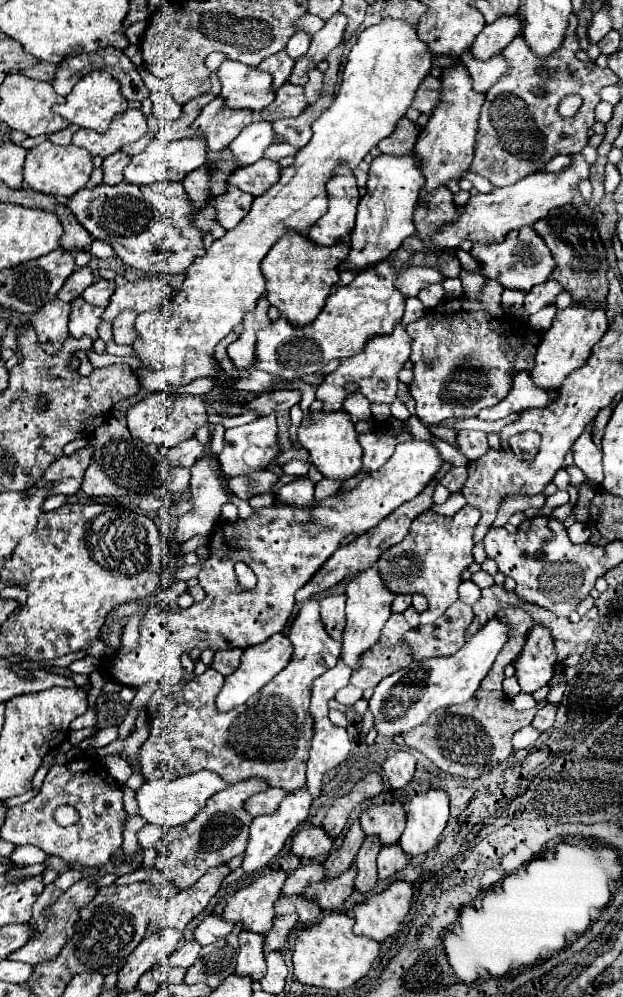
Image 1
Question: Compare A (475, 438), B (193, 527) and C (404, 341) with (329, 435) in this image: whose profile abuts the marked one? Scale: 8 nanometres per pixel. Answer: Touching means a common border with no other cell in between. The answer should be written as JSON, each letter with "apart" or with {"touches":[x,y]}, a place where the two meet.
{"A":"apart","B":"apart","C":{"touches":[331,411]}}

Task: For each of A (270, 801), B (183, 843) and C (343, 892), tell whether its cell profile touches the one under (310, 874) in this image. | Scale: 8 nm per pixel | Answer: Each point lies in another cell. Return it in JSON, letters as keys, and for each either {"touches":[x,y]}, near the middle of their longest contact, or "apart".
{"A":"apart","B":"apart","C":{"touches":[313,883]}}

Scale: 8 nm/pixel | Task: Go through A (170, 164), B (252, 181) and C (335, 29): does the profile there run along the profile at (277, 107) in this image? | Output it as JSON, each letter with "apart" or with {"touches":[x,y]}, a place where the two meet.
{"A":"apart","B":"apart","C":{"touches":[295,84]}}

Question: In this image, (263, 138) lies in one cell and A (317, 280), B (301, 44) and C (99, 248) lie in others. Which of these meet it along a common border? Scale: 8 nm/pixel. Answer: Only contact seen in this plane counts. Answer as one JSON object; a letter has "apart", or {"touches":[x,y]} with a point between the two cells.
{"A":"apart","B":"apart","C":"apart"}

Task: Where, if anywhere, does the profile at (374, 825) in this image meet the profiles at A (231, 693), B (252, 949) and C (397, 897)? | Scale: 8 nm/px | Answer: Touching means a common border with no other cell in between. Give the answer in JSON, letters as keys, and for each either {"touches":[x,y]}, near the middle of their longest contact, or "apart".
{"A":"apart","B":"apart","C":"apart"}

